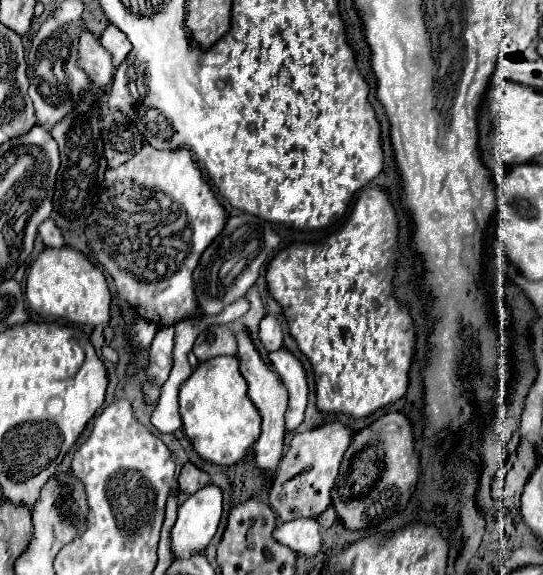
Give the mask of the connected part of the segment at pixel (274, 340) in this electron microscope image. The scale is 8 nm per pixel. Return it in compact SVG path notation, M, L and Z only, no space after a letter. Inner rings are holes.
M266 314L260 320L260 332L258 332L258 336L260 336L260 340L262 340L262 344L264 344L264 348L268 352L282 348L282 326L276 320L276 316Z

